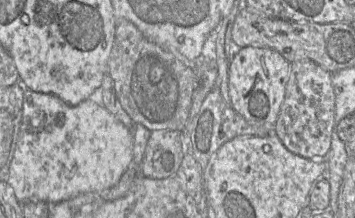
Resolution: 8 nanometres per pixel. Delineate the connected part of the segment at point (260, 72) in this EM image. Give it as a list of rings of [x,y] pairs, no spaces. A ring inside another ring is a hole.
[[[243,47],[234,55],[229,66],[229,96],[231,107],[247,121],[275,124],[285,96],[291,63],[275,50]]]

